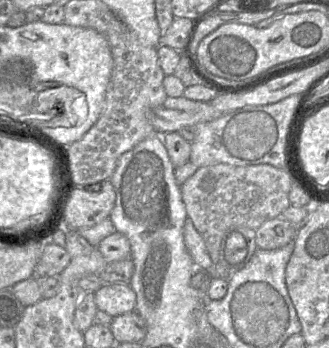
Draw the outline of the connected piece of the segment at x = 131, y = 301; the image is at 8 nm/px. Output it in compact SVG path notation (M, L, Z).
M129 283L103 284L94 293L94 300L99 310L116 317L135 310L136 293Z

